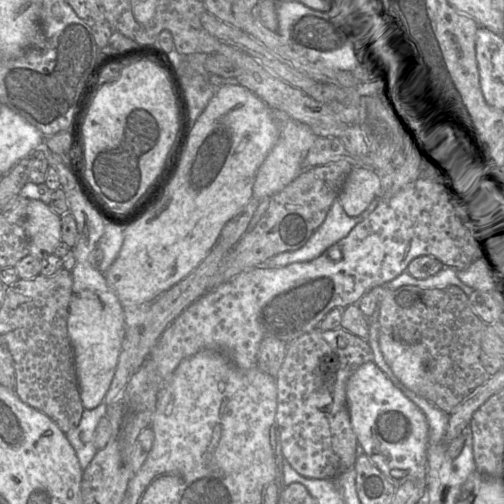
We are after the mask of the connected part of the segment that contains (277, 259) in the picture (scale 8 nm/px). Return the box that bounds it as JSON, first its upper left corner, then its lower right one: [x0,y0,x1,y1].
[257,198,380,268]

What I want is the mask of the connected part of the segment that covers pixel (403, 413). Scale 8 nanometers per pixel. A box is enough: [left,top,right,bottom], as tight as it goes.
[346,362,428,488]

